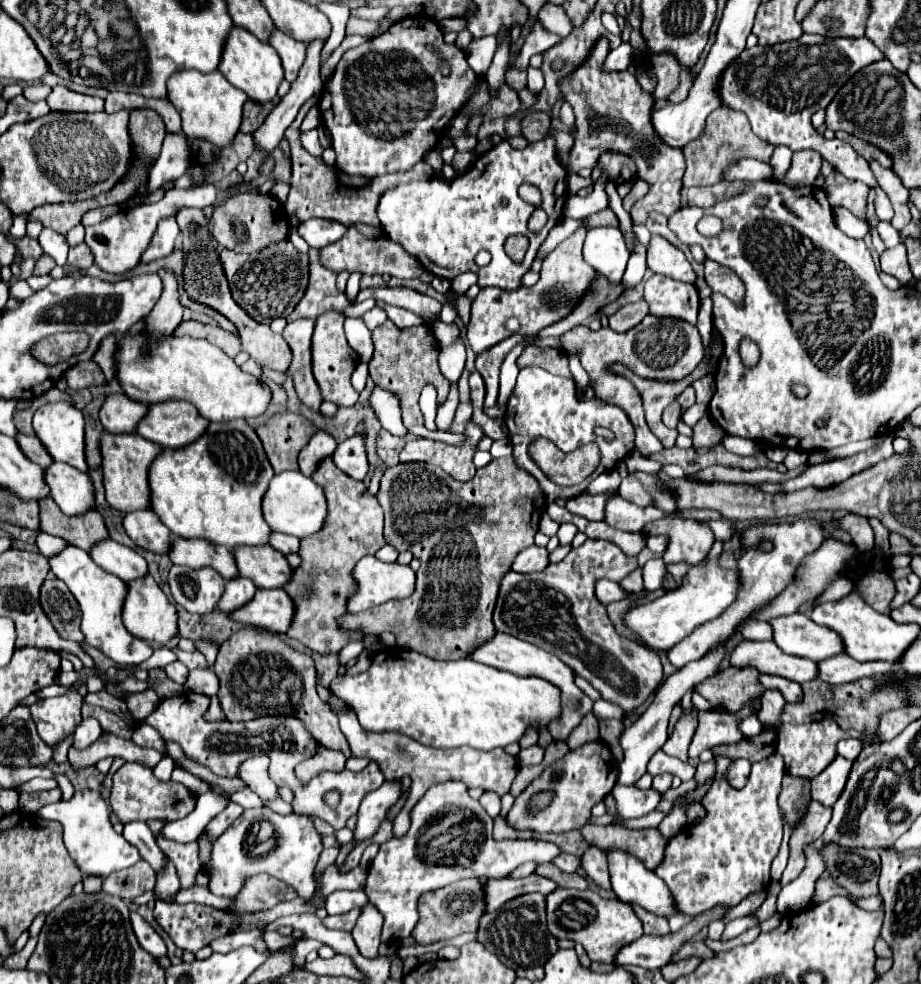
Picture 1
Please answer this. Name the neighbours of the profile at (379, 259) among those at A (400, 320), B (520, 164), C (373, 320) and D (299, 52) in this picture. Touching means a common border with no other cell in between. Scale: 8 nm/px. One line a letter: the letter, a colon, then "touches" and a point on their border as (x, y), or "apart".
A: apart
B: touches (404, 249)
C: apart
D: apart

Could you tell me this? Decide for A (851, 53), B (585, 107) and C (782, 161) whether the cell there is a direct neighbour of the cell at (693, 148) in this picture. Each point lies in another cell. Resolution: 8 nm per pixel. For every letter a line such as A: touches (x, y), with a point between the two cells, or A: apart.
A: touches (749, 123)
B: touches (685, 166)
C: touches (772, 154)

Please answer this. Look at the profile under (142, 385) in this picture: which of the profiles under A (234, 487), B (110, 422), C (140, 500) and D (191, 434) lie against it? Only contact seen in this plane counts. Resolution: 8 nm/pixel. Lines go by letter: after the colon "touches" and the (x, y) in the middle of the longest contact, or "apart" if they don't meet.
A: touches (230, 420)
B: touches (136, 400)
C: apart
D: touches (188, 402)

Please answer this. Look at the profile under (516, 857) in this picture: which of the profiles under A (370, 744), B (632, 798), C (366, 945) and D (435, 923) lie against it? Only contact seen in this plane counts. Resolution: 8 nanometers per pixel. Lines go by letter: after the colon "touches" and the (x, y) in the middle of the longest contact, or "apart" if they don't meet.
A: touches (424, 794)
B: apart
C: touches (381, 915)
D: touches (435, 890)

